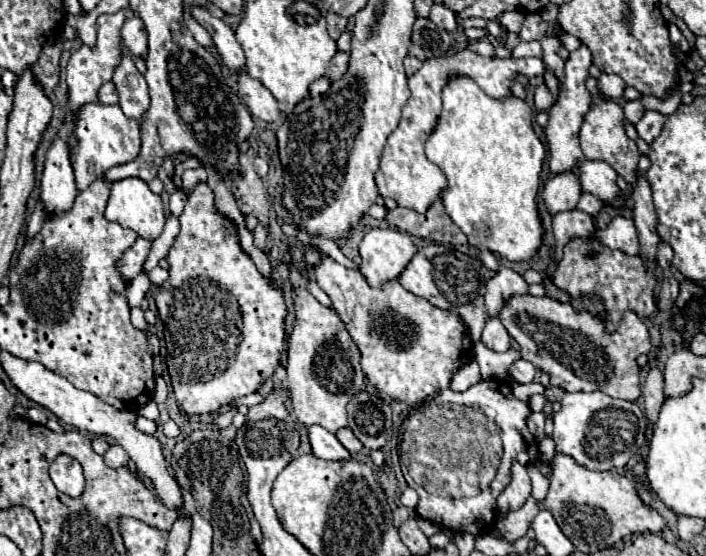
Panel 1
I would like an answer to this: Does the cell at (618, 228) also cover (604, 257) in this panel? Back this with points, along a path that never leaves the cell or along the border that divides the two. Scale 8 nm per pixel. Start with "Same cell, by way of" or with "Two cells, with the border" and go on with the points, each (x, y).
Two cells, with the border (593, 237), (601, 245), (609, 247), (609, 249), (623, 251), (623, 253), (626, 253), (627, 255), (640, 256)

